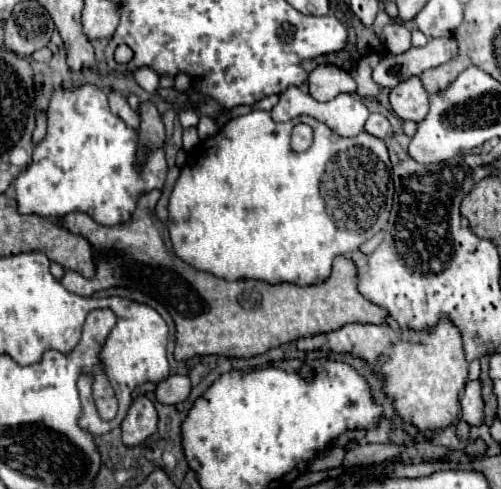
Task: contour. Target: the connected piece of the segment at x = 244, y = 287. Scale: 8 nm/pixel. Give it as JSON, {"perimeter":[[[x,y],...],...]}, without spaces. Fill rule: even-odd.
{"perimeter":[[[152,190],[142,196],[132,214],[132,218],[142,220],[138,220],[138,228],[134,228],[134,232],[130,234],[118,230],[120,226],[116,228],[102,226],[82,212],[62,216],[60,226],[78,236],[86,234],[86,238],[90,240],[96,262],[96,276],[92,284],[98,290],[124,286],[148,294],[150,298],[166,306],[176,324],[176,348],[174,348],[176,360],[206,354],[250,358],[296,338],[338,330],[340,326],[350,322],[358,324],[386,322],[388,316],[386,310],[368,302],[356,290],[356,266],[346,256],[336,256],[330,278],[314,286],[296,286],[286,282],[270,284],[262,280],[230,282],[214,274],[192,268],[174,254],[168,228],[164,222],[158,220],[154,212],[158,200],[160,190]],[[98,232],[108,232],[110,236],[104,238],[102,242],[104,234]]]}

